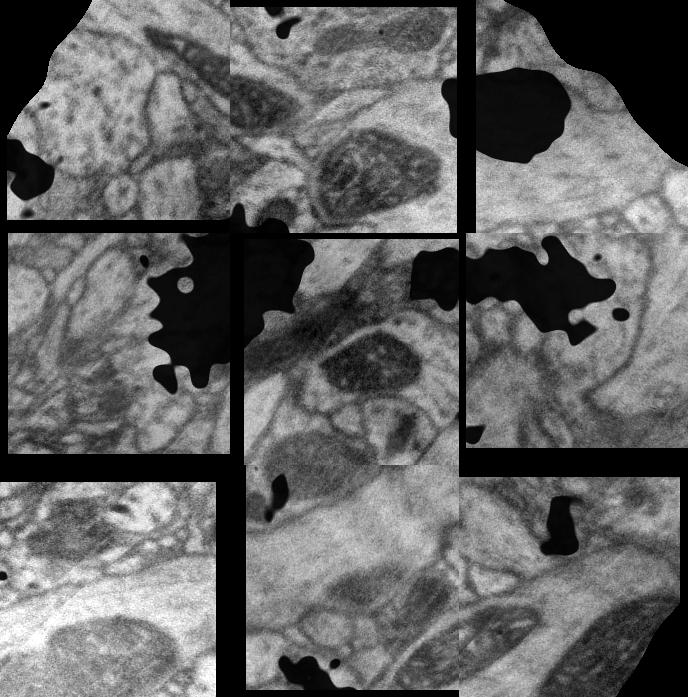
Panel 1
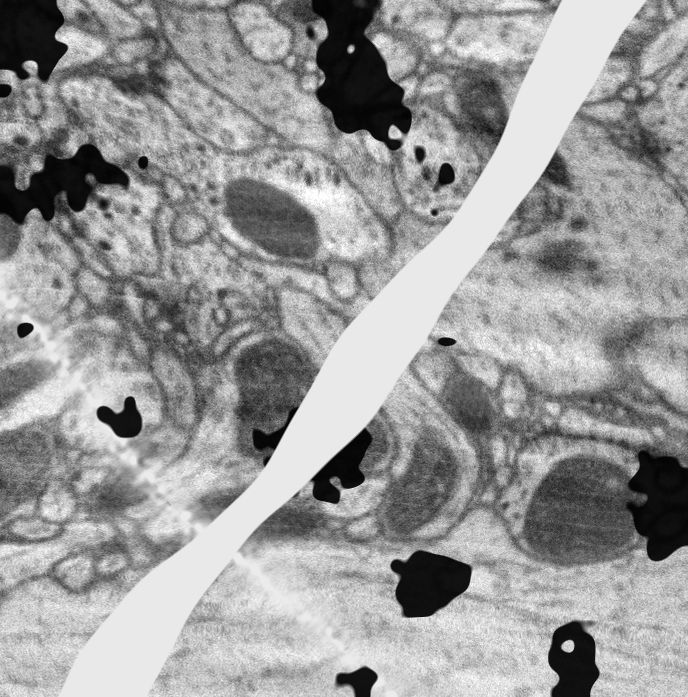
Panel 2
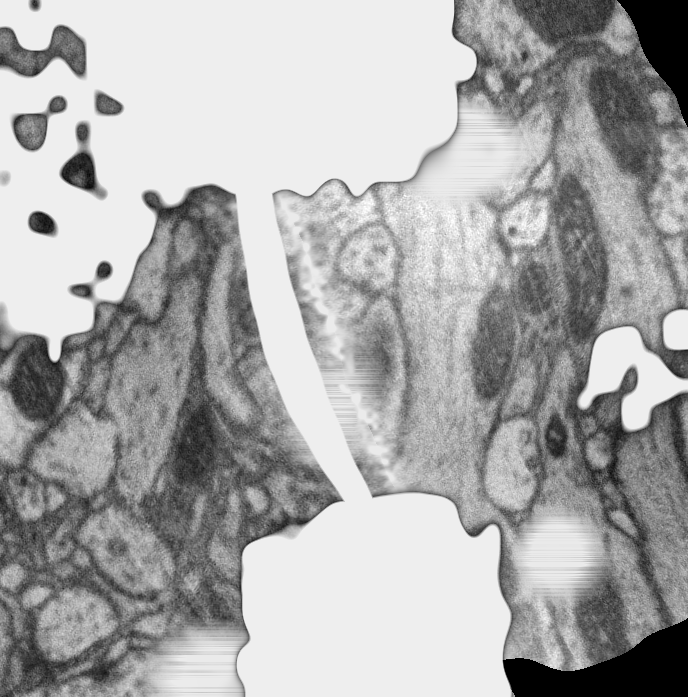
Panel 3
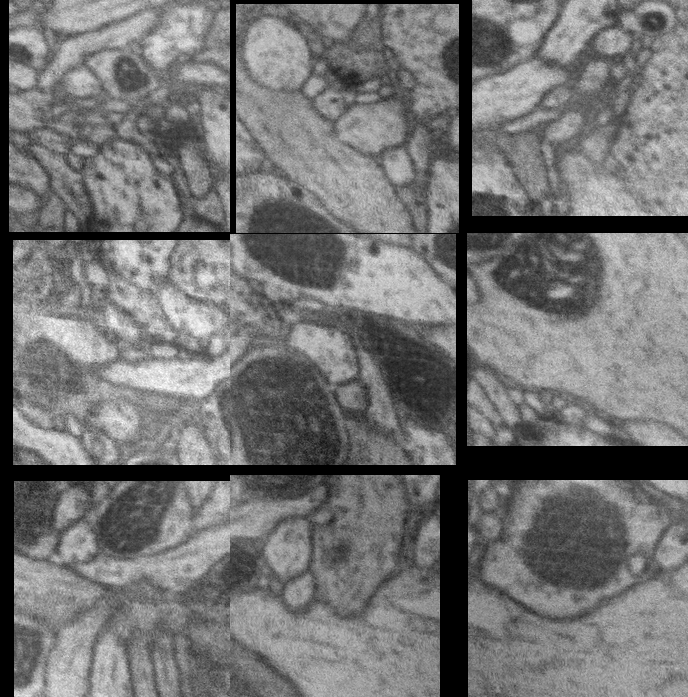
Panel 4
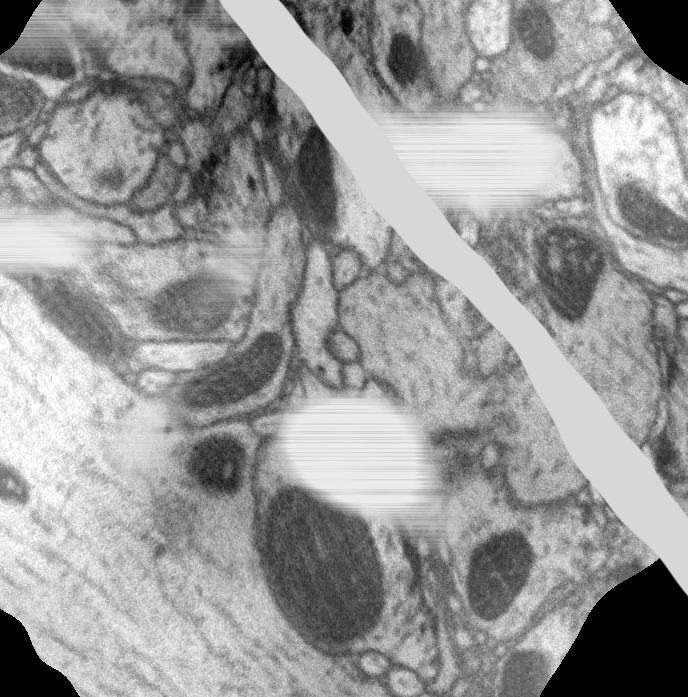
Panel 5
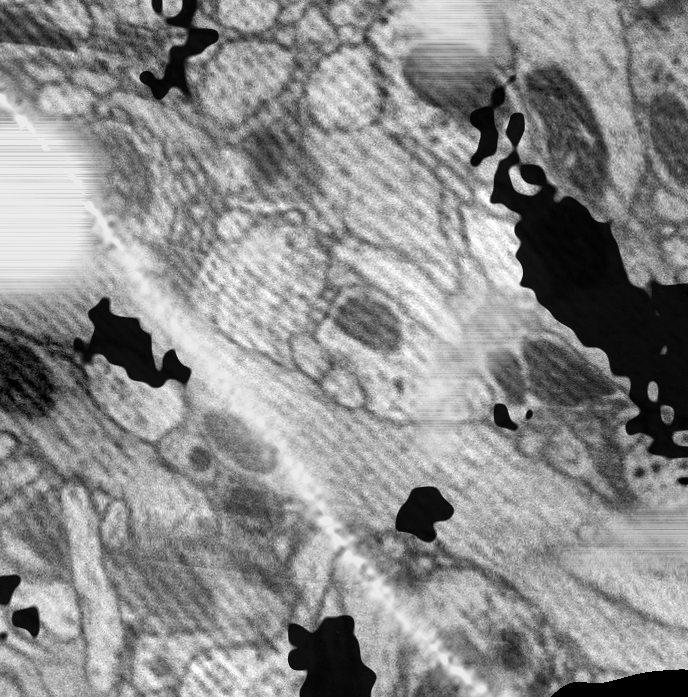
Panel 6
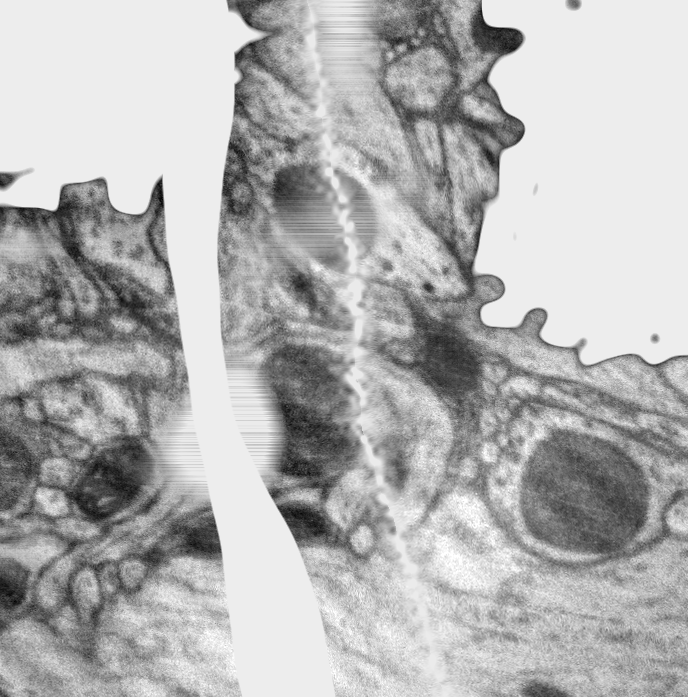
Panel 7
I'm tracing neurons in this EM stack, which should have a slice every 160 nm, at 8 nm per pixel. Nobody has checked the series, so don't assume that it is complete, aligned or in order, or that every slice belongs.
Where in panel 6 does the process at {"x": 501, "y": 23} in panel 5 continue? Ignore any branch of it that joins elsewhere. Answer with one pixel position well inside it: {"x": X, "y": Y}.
{"x": 246, "y": 1}

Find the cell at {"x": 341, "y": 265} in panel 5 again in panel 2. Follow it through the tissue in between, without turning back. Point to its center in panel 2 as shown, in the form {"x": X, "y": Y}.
{"x": 343, "y": 278}

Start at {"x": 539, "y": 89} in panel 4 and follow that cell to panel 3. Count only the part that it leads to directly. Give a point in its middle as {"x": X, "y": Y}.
{"x": 82, "y": 450}

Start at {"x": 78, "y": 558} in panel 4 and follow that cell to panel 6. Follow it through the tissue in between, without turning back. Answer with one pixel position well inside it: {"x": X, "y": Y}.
{"x": 100, "y": 608}

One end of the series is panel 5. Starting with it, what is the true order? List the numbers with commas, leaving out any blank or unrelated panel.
5, 2, 7, 4, 1, 3, 6

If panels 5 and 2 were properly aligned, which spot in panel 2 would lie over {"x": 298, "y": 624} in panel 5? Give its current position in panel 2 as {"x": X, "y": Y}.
{"x": 586, "y": 555}

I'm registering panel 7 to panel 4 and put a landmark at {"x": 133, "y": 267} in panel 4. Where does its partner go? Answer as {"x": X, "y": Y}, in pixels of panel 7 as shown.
{"x": 106, "y": 241}

